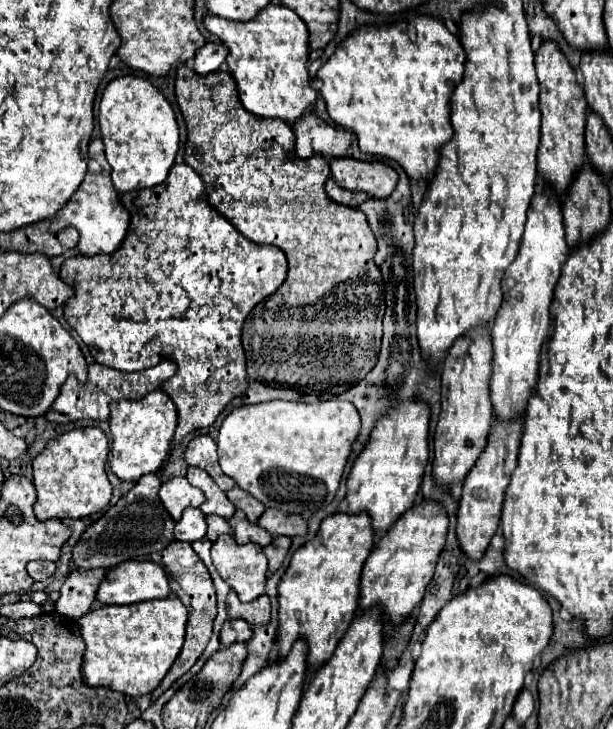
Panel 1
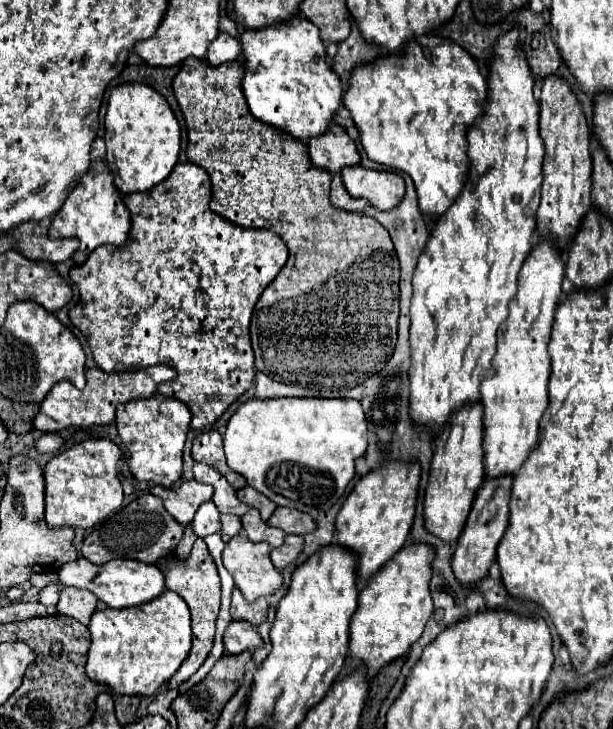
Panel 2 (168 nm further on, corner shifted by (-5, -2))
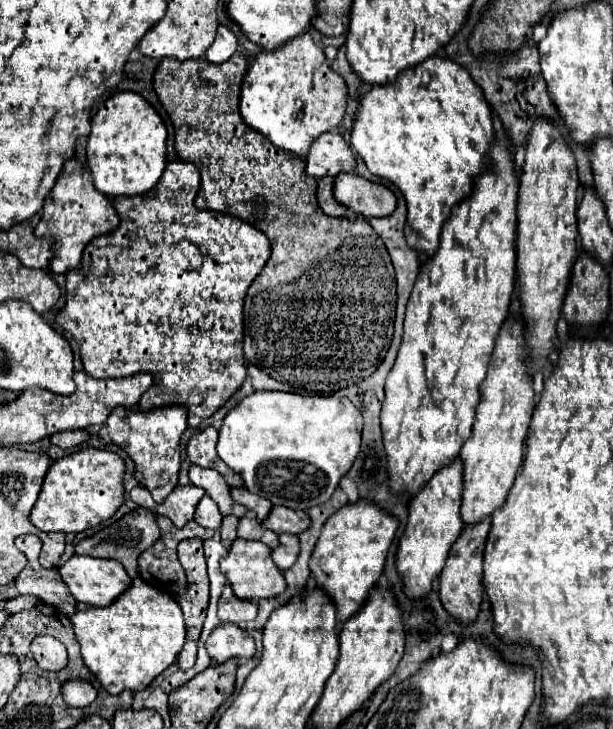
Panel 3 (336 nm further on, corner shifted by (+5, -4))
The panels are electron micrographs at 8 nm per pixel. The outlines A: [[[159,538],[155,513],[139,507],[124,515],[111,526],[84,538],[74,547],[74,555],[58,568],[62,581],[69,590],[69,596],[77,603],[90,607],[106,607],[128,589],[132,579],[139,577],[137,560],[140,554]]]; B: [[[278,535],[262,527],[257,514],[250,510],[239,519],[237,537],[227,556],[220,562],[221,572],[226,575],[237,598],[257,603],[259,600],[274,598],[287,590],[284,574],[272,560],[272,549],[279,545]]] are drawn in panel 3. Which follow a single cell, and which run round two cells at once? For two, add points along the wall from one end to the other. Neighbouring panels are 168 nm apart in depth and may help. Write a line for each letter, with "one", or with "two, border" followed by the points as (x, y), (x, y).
A: two, border (74, 554), (115, 559), (131, 579)
B: two, border (237, 537), (259, 540), (271, 549)

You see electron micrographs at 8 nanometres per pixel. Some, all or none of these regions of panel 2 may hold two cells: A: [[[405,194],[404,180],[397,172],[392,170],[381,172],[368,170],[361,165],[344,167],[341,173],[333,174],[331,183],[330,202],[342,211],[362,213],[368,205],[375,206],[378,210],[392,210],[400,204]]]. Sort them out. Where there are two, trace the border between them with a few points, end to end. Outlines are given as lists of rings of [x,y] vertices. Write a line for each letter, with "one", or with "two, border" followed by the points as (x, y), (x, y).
A: two, border (341, 173), (340, 176), (345, 189), (355, 197), (364, 197), (369, 204)

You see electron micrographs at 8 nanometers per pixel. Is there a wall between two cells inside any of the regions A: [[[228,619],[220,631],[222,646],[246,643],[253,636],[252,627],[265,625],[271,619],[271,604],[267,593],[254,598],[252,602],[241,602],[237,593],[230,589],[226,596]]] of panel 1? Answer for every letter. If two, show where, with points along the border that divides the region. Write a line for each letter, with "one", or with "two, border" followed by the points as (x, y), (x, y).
A: two, border (228, 619), (244, 619), (252, 626)

